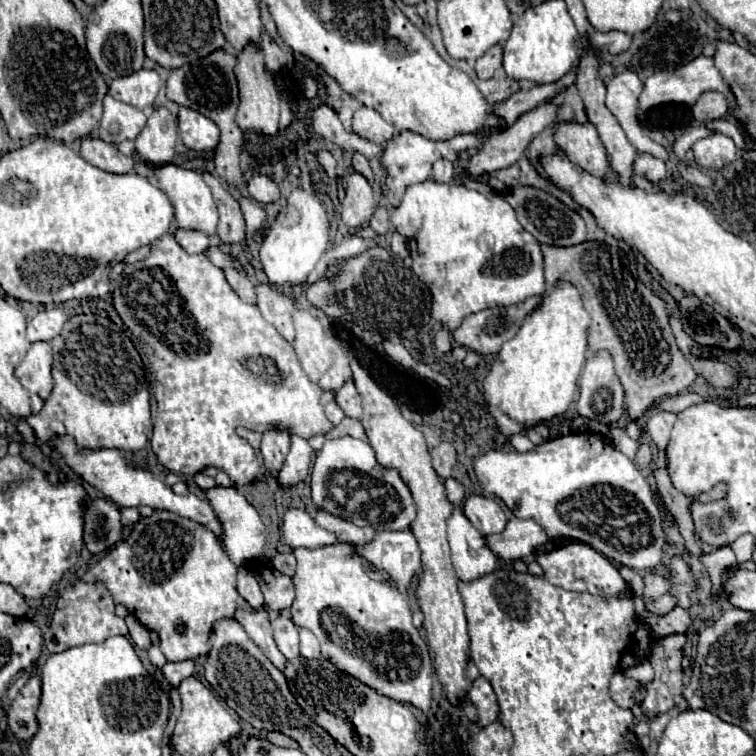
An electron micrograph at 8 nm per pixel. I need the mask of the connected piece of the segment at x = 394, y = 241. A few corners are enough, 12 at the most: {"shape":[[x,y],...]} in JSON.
{"shape":[[398,232],[390,238],[390,250],[400,258],[408,256],[406,240]]}

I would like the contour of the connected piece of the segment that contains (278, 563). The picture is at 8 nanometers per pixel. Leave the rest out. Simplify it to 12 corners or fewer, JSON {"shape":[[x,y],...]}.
{"shape":[[276,554],[272,558],[274,570],[294,576],[294,554]]}

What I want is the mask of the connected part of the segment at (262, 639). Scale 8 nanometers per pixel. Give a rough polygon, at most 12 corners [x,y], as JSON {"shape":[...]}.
{"shape":[[242,610],[234,618],[278,670],[286,658],[274,642],[268,610]]}

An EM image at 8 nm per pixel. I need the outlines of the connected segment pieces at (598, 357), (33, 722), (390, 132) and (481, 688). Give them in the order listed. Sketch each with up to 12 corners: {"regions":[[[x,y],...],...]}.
{"regions":[[[608,350],[588,352],[578,412],[604,424],[624,414]],[[32,676],[8,710],[18,740],[38,730],[40,678]],[[362,106],[354,112],[352,130],[386,144],[396,128],[376,110]],[[484,676],[472,682],[468,698],[484,728],[498,720],[496,694]]]}

